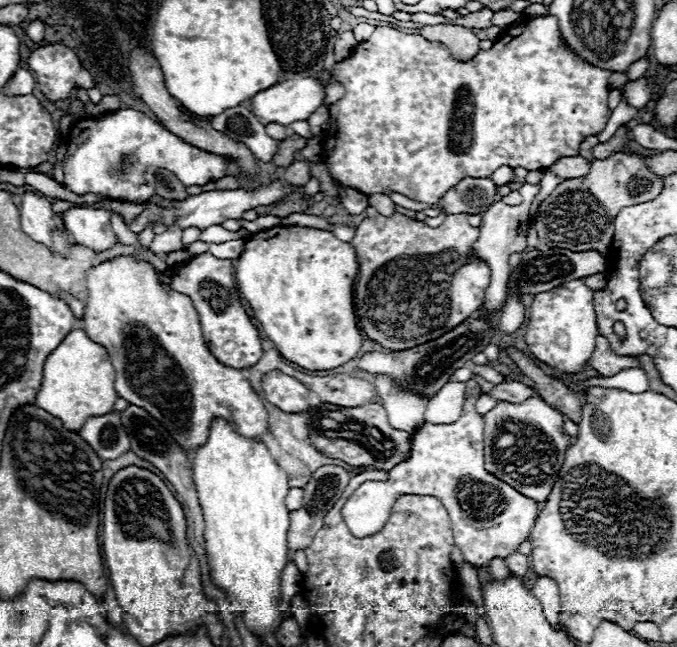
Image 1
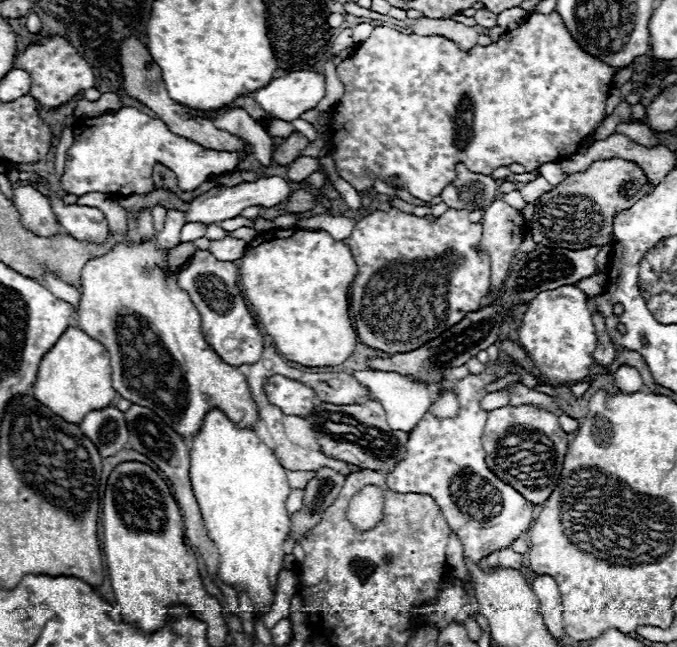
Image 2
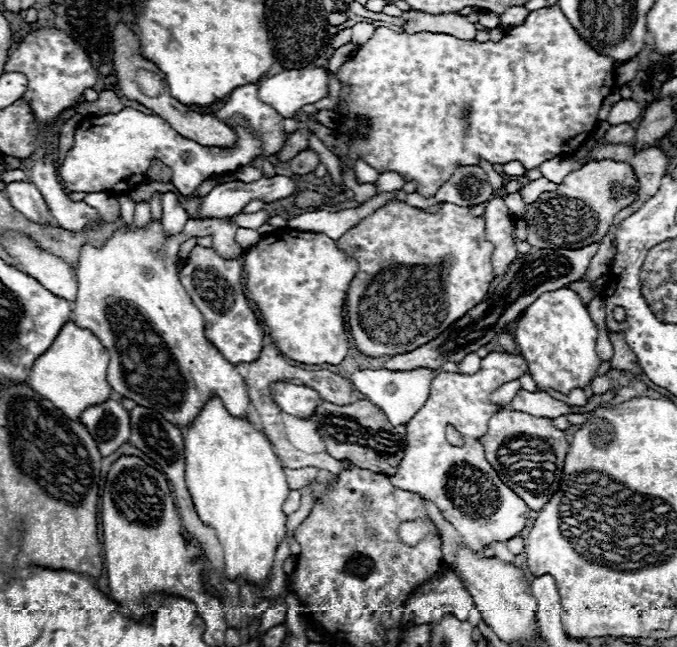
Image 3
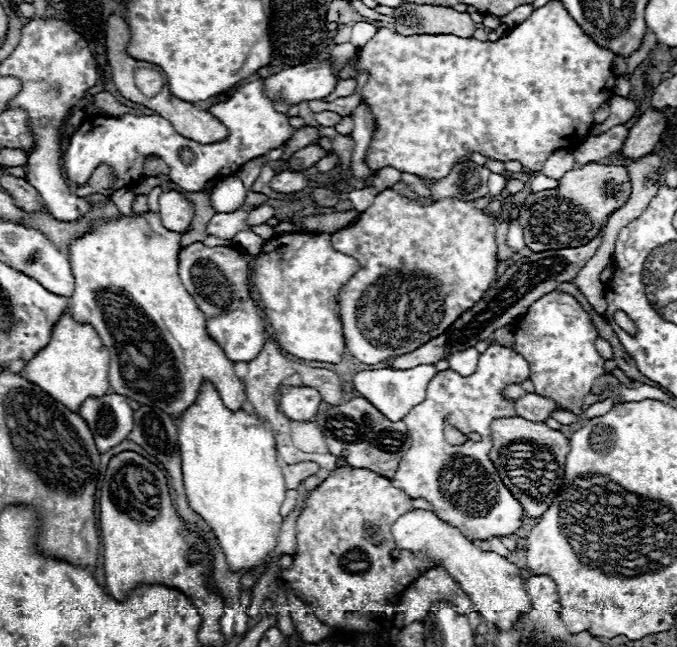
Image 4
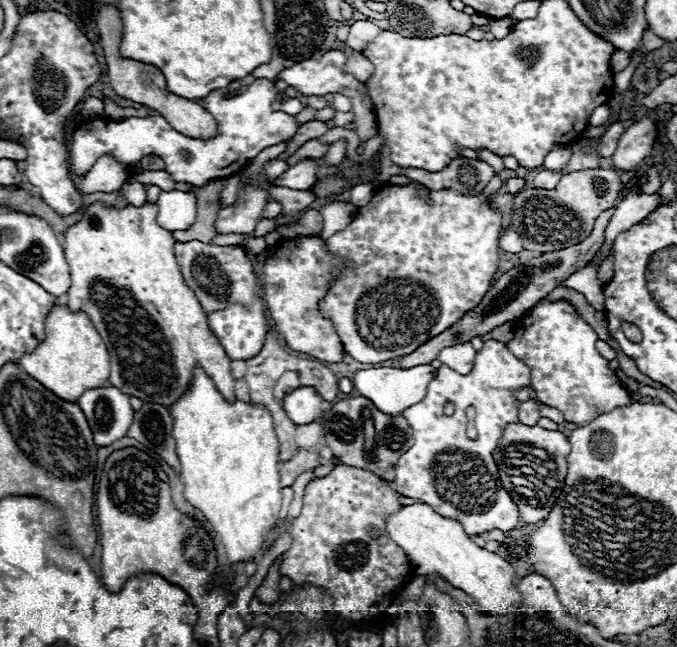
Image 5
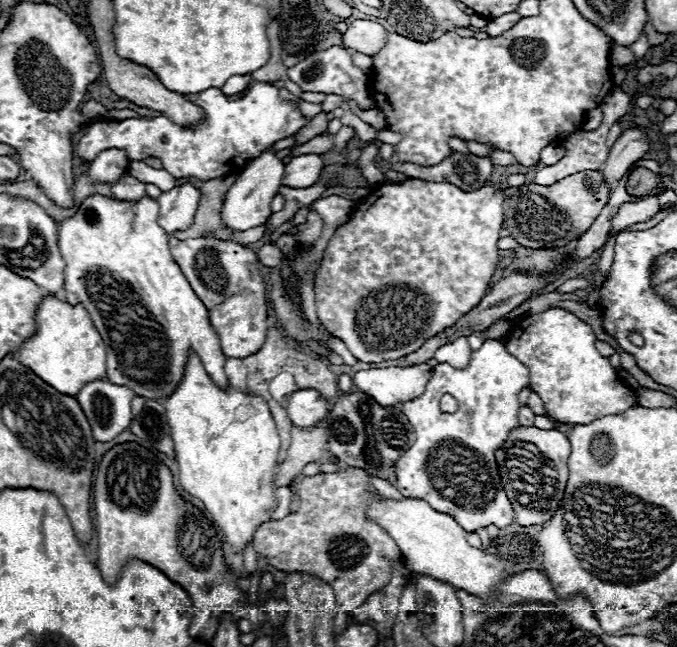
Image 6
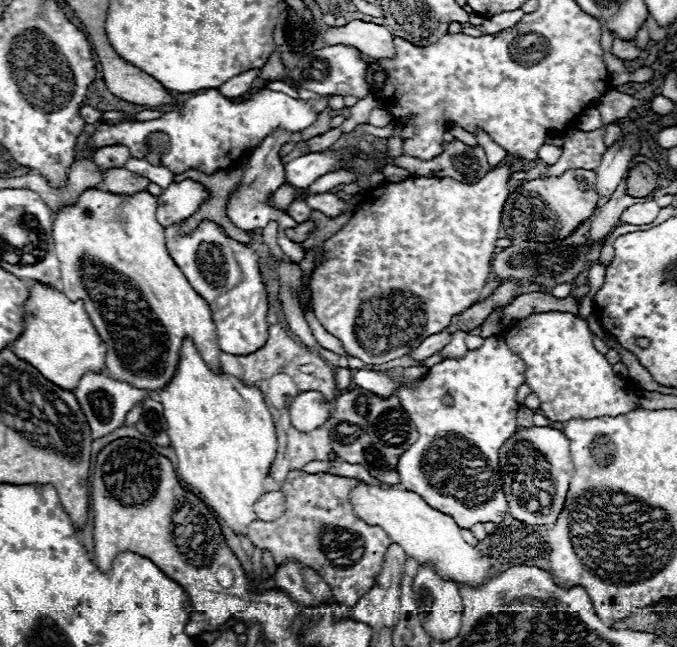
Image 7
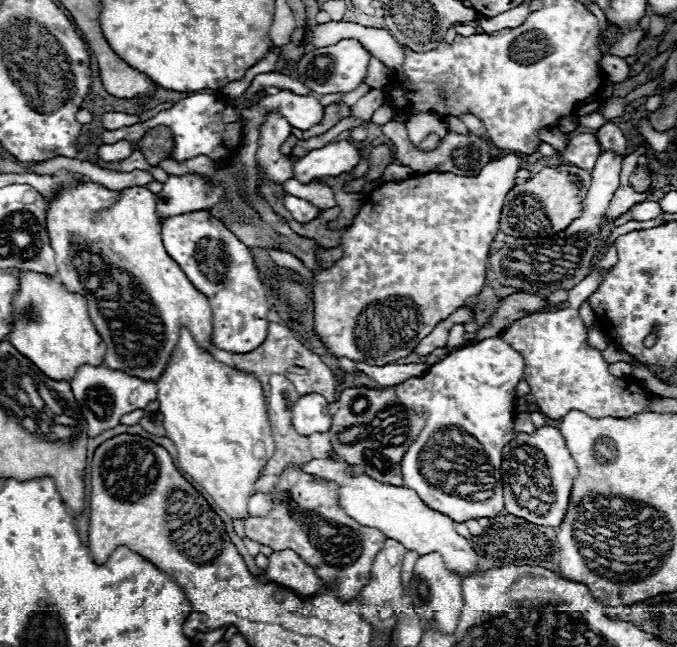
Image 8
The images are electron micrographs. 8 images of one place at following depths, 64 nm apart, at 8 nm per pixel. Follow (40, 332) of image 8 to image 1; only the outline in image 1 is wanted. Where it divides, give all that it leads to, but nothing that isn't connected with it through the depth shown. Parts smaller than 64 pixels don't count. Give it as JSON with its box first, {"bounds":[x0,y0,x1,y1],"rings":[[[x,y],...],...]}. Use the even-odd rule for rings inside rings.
{"bounds":[36,330,116,432],"rings":[[[72,330],[44,364],[44,380],[36,394],[36,404],[60,418],[68,432],[78,432],[90,416],[112,412],[116,398],[114,368],[108,352],[98,342],[92,342],[84,330]]]}

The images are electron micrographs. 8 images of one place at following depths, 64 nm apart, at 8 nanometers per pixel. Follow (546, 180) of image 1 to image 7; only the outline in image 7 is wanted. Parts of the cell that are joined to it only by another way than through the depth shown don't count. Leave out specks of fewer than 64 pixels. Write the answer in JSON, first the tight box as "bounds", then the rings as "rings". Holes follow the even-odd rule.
{"bounds":[538,144,562,164],"rings":[[[544,144],[538,152],[540,160],[546,162],[546,164],[554,164],[560,156],[562,156],[562,148],[560,146],[554,146],[554,144]]]}

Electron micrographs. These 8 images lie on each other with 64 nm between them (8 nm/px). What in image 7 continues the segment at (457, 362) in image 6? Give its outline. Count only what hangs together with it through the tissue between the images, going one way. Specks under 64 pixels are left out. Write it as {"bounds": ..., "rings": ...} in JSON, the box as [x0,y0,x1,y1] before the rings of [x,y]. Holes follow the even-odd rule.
{"bounds":[440,332,468,360],"rings":[[[456,332],[456,334],[452,334],[452,340],[440,350],[442,358],[454,358],[454,360],[464,358],[466,352],[468,352],[466,342],[464,342],[464,336],[466,336],[464,332]]]}

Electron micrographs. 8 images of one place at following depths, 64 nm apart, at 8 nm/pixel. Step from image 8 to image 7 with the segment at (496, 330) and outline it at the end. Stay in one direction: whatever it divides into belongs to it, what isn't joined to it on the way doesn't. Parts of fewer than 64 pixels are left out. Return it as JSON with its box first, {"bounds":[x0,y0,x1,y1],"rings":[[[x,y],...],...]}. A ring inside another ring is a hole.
{"bounds":[502,292,580,326],"rings":[[[532,292],[532,294],[520,294],[510,306],[506,306],[502,310],[502,324],[508,326],[514,320],[522,320],[522,318],[526,318],[530,314],[540,314],[540,312],[550,312],[550,310],[572,312],[572,314],[580,316],[578,302],[572,296],[554,298],[550,294]]]}

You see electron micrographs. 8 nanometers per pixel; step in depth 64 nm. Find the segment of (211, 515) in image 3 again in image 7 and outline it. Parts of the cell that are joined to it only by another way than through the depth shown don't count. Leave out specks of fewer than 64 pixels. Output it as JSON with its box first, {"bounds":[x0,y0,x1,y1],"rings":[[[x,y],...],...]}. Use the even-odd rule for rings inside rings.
{"bounds":[158,338,278,536],"rings":[[[186,338],[180,352],[180,364],[172,382],[158,394],[164,406],[164,418],[168,422],[168,436],[178,456],[178,480],[184,482],[200,500],[216,514],[216,518],[226,524],[236,536],[246,536],[248,526],[258,520],[254,512],[254,502],[266,494],[264,480],[270,476],[270,466],[276,458],[278,440],[276,426],[264,396],[254,386],[246,386],[228,374],[214,374],[194,348],[192,340]]]}

